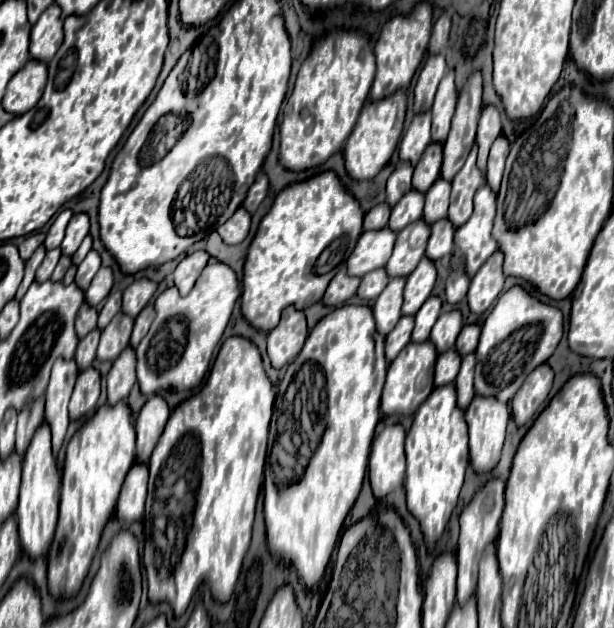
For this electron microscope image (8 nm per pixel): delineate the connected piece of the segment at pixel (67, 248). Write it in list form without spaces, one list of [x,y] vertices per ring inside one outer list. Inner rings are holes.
[[[84,212],[74,214],[74,216],[72,216],[72,220],[70,220],[70,224],[68,224],[68,228],[66,228],[66,236],[64,236],[62,244],[60,244],[62,254],[72,256],[72,254],[78,250],[80,242],[84,240],[84,236],[88,234],[88,230],[90,230],[88,214],[84,214]]]

